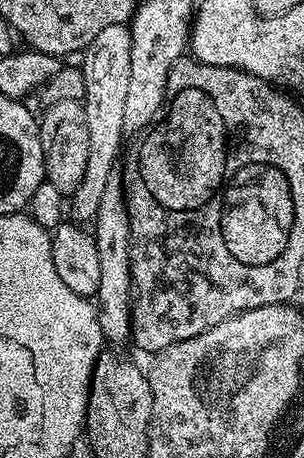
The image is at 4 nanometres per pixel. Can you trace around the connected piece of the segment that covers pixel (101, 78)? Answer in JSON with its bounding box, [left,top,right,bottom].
[69,23,131,224]

